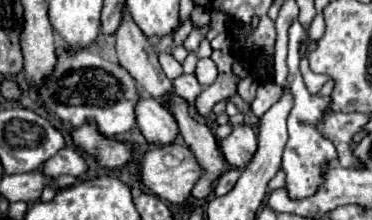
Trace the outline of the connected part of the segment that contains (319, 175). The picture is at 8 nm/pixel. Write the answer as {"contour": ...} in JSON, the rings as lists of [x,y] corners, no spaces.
{"contour":[[[293,20],[289,26],[289,56],[287,56],[287,66],[289,66],[287,82],[289,82],[289,90],[293,94],[293,110],[291,110],[289,122],[287,122],[289,142],[283,152],[283,172],[285,172],[285,180],[287,180],[287,194],[293,200],[313,196],[319,190],[319,186],[323,184],[325,170],[337,160],[335,146],[315,130],[315,124],[323,118],[323,110],[327,108],[329,98],[309,94],[303,84],[301,72],[299,72],[299,44],[305,38],[307,38],[307,34],[305,34],[303,26],[297,20]]]}

